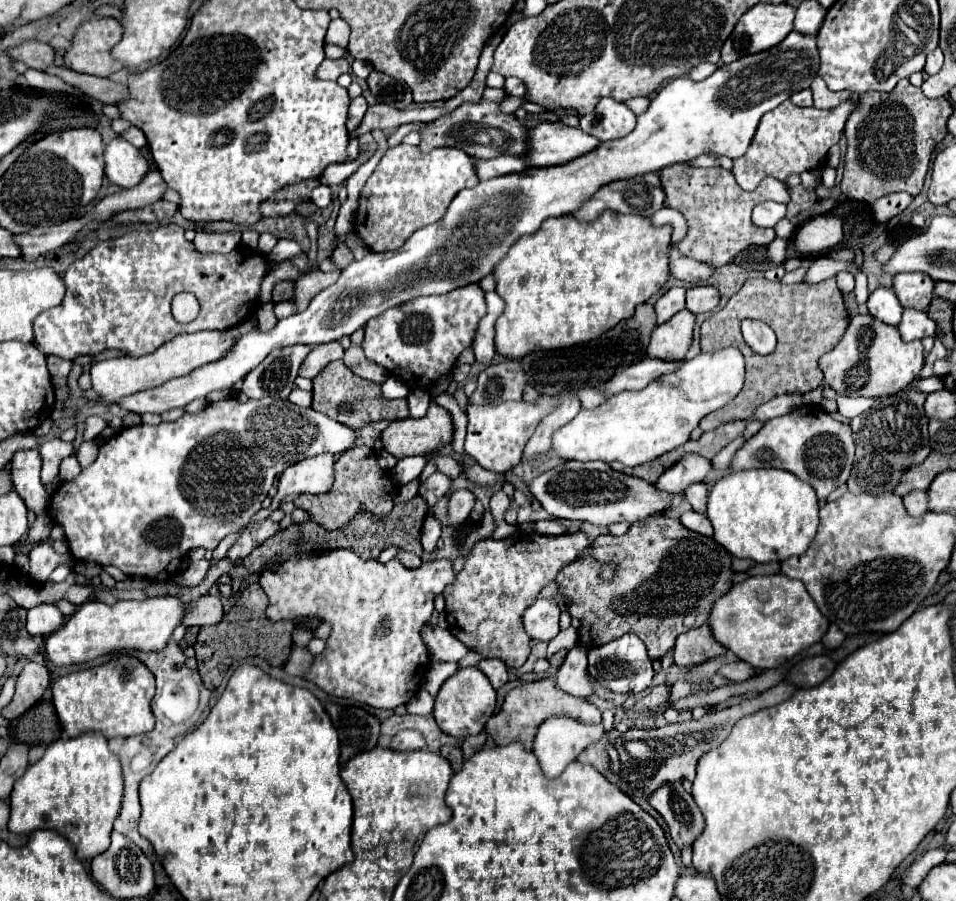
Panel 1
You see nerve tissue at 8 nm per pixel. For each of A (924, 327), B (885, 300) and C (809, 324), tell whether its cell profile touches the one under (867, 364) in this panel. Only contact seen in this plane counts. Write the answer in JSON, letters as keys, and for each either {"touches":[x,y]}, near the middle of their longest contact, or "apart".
{"A":{"touches":[903,339]},"B":{"touches":[882,321]},"C":{"touches":[825,353]}}

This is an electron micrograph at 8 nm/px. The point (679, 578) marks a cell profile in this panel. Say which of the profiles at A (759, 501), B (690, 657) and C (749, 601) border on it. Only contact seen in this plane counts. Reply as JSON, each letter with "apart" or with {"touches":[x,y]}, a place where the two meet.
{"A":{"touches":[722,546]},"B":{"touches":[686,631]},"C":{"touches":[717,601]}}

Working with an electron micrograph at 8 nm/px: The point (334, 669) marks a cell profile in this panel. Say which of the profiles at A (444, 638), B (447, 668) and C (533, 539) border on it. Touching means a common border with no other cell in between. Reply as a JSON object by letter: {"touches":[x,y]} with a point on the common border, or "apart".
{"A":{"touches":[424,642]},"B":{"touches":[425,675]},"C":{"touches":[448,584]}}

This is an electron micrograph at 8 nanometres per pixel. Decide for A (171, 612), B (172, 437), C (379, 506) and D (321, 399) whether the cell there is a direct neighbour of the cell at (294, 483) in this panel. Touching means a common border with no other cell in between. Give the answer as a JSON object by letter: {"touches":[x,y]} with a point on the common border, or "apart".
{"A":"apart","B":{"touches":[303,459]},"C":{"touches":[327,489]},"D":"apart"}

